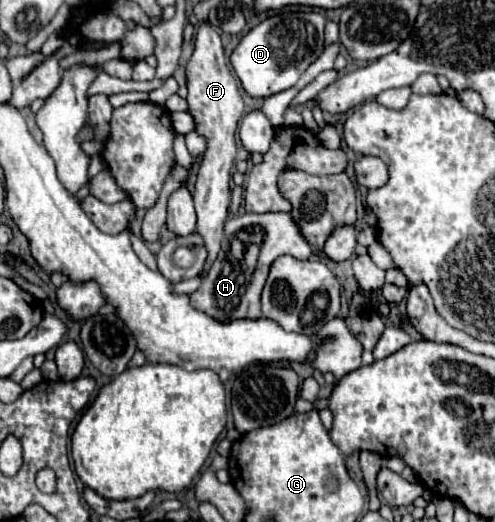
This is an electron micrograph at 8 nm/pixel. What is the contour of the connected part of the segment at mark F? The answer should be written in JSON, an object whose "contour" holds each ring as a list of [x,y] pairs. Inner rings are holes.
{"contour":[[[202,23],[198,27],[196,49],[188,61],[186,77],[188,77],[190,113],[198,123],[196,131],[200,135],[208,137],[208,149],[204,153],[200,173],[196,179],[196,189],[194,189],[194,207],[196,207],[196,217],[198,217],[196,233],[204,239],[204,245],[208,249],[208,257],[206,257],[204,269],[200,273],[206,273],[212,267],[212,263],[220,251],[220,241],[224,235],[224,221],[228,217],[228,205],[230,205],[230,175],[232,175],[234,157],[236,157],[234,131],[236,131],[238,119],[244,111],[238,81],[226,67],[220,35],[216,33],[216,29],[212,29],[206,23]]]}

